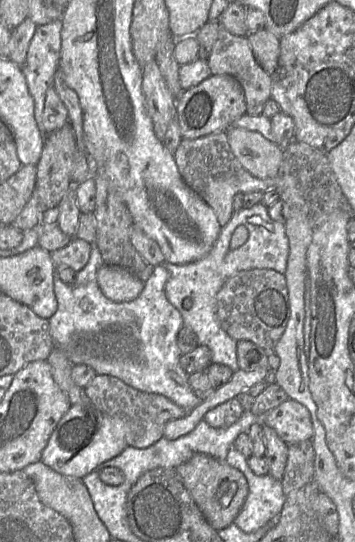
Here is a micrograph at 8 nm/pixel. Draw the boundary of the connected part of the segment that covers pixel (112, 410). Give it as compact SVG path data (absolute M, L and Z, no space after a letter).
M97 374L83 391L95 409L122 424L127 446L139 449L147 448L162 438L168 421L185 417L190 412L163 395L139 391L109 375Z

